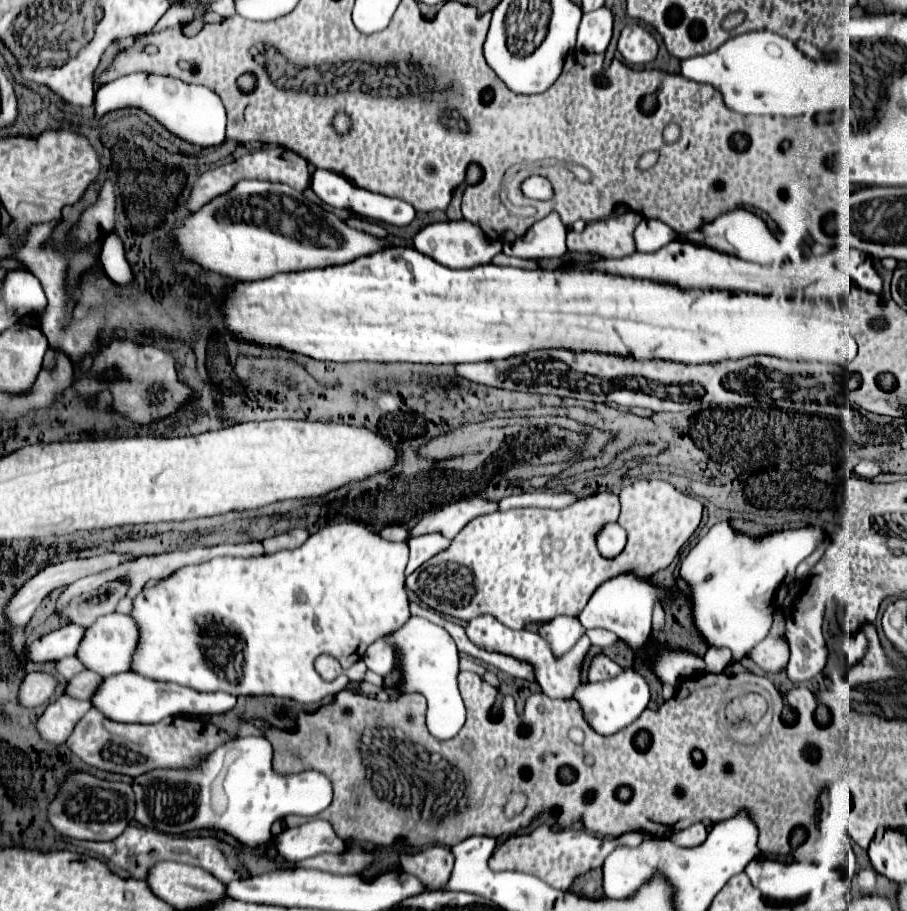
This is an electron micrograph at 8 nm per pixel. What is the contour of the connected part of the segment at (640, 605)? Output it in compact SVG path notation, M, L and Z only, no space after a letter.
M624 572L620 576L614 576L614 580L606 580L606 584L600 584L600 588L592 594L590 602L582 610L580 622L584 628L602 626L606 630L612 630L632 648L638 648L650 636L654 606L656 606L656 584L650 578L634 576L634 572Z

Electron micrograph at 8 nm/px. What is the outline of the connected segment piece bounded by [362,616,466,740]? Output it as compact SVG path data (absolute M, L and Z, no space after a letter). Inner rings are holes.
M412 616L398 632L370 644L362 660L372 672L392 682L400 694L418 692L428 700L428 730L434 738L450 740L460 732L466 720L466 708L458 690L458 648L444 628ZM394 672L398 674L394 676Z

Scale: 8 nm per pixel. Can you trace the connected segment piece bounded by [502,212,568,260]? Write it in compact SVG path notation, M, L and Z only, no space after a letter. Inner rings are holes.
M552 212L544 220L536 222L526 236L520 236L516 242L503 243L502 251L516 258L560 258L568 252L566 232L568 230L558 212Z

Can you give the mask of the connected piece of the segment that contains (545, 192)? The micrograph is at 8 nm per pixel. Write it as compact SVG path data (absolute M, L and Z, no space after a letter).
M542 176L526 179L521 185L521 190L525 196L532 199L550 200L553 197L551 183Z

